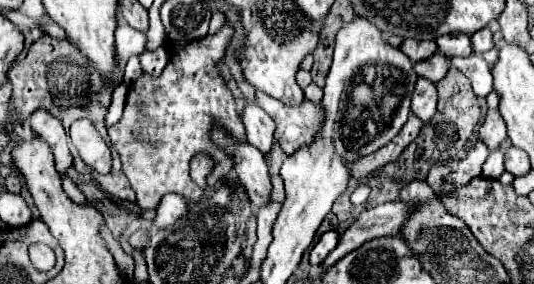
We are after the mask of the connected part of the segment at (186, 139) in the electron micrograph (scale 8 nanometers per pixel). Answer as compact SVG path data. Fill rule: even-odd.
M224 25L216 35L192 41L180 49L170 47L170 61L162 75L152 77L142 73L128 89L124 115L108 129L108 135L122 157L122 171L136 193L138 207L156 209L160 197L166 193L180 193L198 201L204 191L190 179L190 161L198 153L210 155L214 161L206 177L206 185L210 187L218 187L222 177L232 169L230 157L208 137L210 125L218 123L238 139L246 139L234 97L224 87L220 71L216 69L216 63L224 57L230 35L232 27Z

